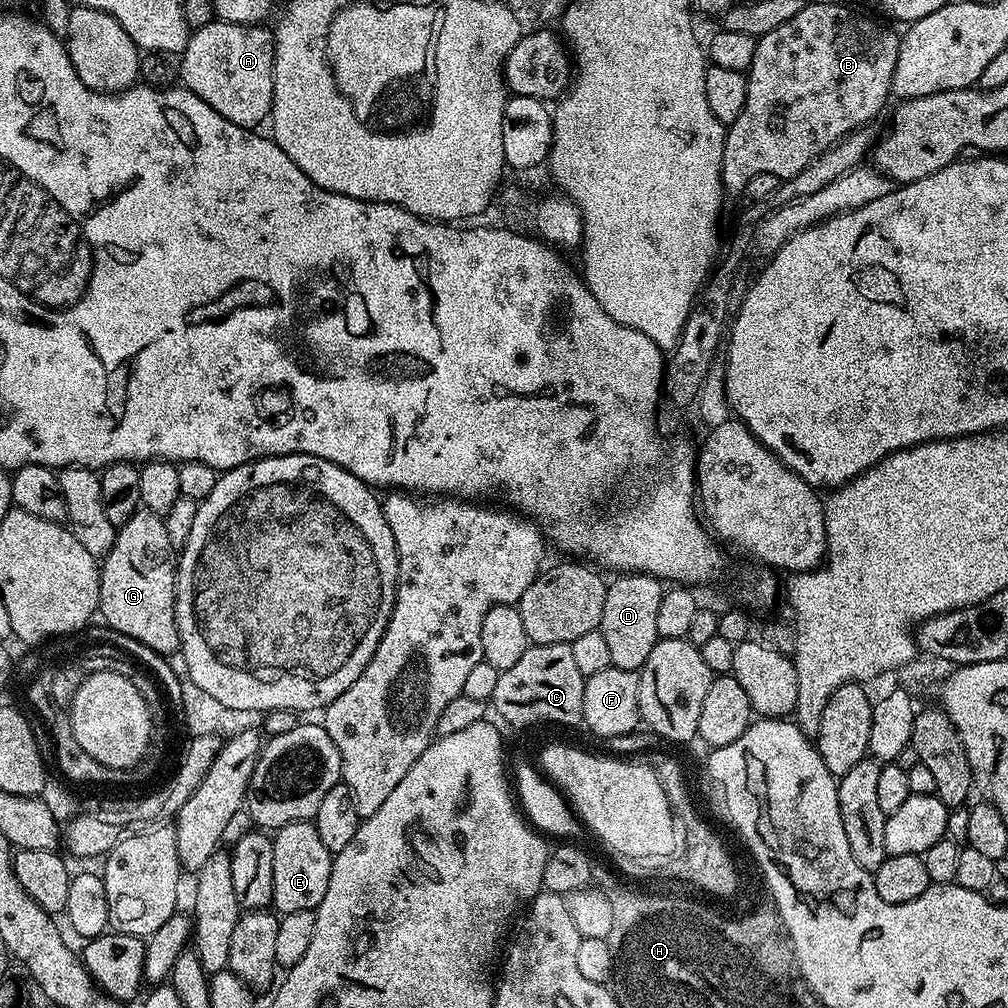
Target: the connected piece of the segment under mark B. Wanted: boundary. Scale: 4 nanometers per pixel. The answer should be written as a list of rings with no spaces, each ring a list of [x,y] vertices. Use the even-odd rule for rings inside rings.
[[[812,2],[805,3],[802,10],[798,10],[798,14],[794,14],[794,18],[790,18],[790,22],[782,22],[782,26],[778,26],[778,30],[770,30],[770,34],[759,37],[756,42],[756,49],[754,50],[754,62],[748,67],[747,78],[748,85],[746,86],[746,106],[742,106],[742,114],[738,114],[738,118],[734,118],[732,124],[727,125],[724,133],[724,149],[722,150],[722,182],[724,183],[725,193],[732,194],[732,192],[743,193],[748,187],[748,180],[754,178],[754,174],[774,174],[780,177],[781,181],[786,181],[792,178],[792,176],[799,174],[800,171],[806,169],[808,164],[814,162],[818,158],[818,154],[822,154],[830,146],[834,146],[838,143],[843,136],[853,132],[855,128],[863,128],[873,123],[872,119],[879,114],[884,108],[884,103],[890,100],[890,93],[892,90],[892,78],[894,76],[894,70],[896,69],[896,63],[898,62],[898,50],[900,49],[900,36],[898,32],[895,32],[892,28],[887,28],[884,24],[879,24],[876,20],[871,20],[868,16],[859,16],[852,8],[847,8],[844,4],[812,4]]]

